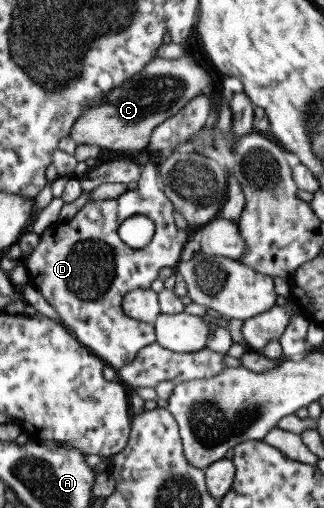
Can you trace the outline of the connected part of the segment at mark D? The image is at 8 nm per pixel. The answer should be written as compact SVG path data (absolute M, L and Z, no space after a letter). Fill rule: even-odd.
M143 165L137 188L126 190L116 199L90 201L71 219L45 228L38 245L23 261L28 282L61 319L62 326L114 370L135 358L135 354L155 341L154 327L122 312L121 300L127 291L149 288L159 269L174 269L187 233L173 222L172 204L159 186L158 172L153 165ZM145 215L154 225L153 236L141 249L131 249L117 235L117 229L127 217Z

